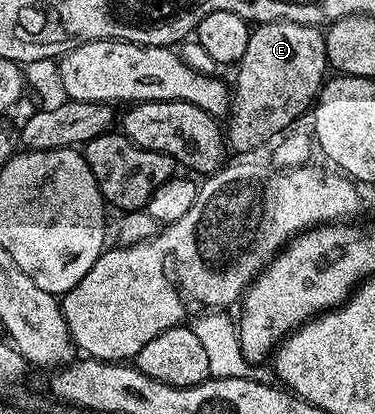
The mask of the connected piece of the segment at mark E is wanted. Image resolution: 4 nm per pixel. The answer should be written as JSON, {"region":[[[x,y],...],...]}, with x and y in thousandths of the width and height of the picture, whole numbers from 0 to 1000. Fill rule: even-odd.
{"region":[[[765,46],[677,63],[664,80],[659,128],[648,128],[643,150],[629,155],[627,171],[632,171],[632,210],[627,200],[627,227],[619,232],[616,266],[605,280],[611,307],[605,297],[595,324],[619,362],[624,355],[632,365],[675,365],[683,355],[701,353],[707,343],[715,348],[763,312],[779,309],[789,300],[781,295],[811,268],[816,275],[832,261],[845,225],[872,188],[867,87],[859,68],[821,56],[779,56]]]}

